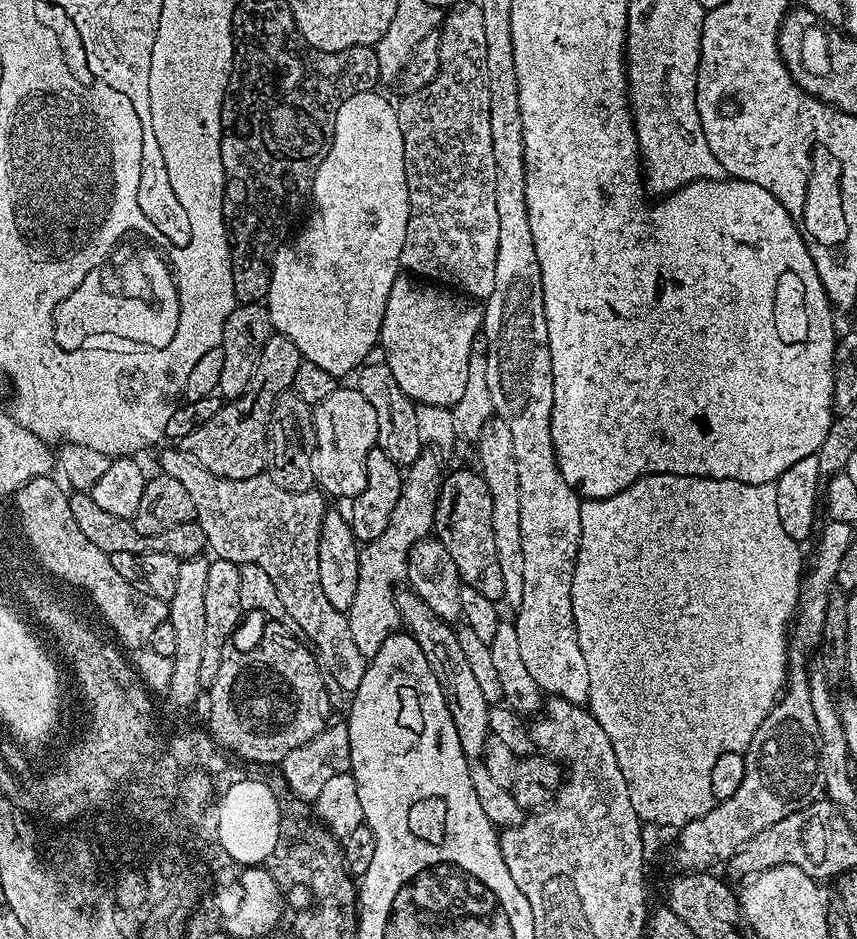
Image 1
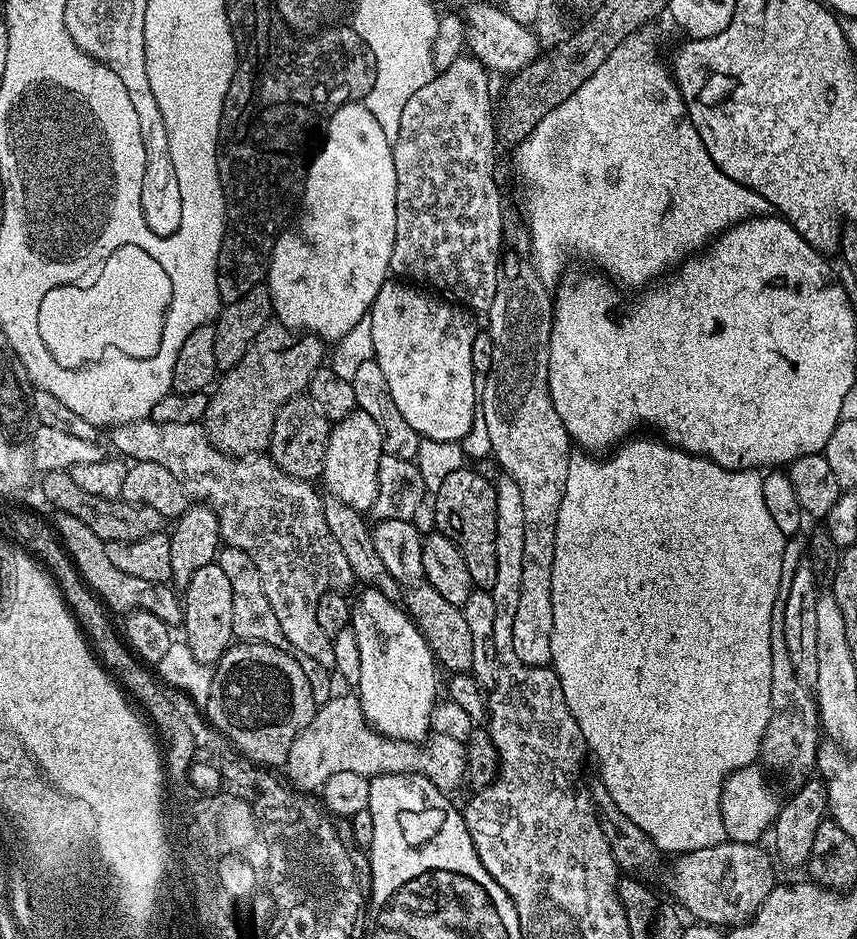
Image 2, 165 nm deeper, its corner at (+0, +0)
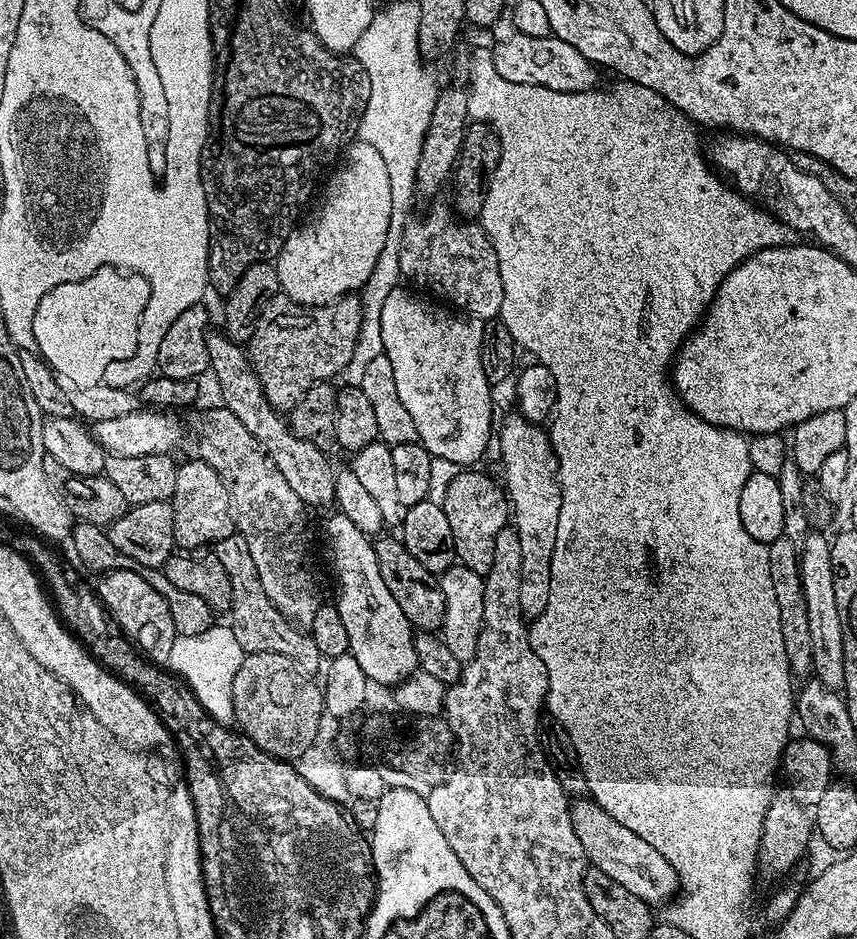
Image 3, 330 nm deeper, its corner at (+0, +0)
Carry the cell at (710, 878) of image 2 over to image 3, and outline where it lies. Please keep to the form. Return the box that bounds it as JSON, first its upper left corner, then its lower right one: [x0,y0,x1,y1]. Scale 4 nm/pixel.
[571,798,680,906]

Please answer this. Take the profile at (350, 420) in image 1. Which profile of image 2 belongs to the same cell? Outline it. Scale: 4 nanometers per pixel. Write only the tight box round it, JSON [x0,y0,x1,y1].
[322,410,384,512]

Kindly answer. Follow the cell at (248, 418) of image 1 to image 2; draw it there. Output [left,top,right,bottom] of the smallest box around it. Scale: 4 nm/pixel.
[203,322,326,456]

